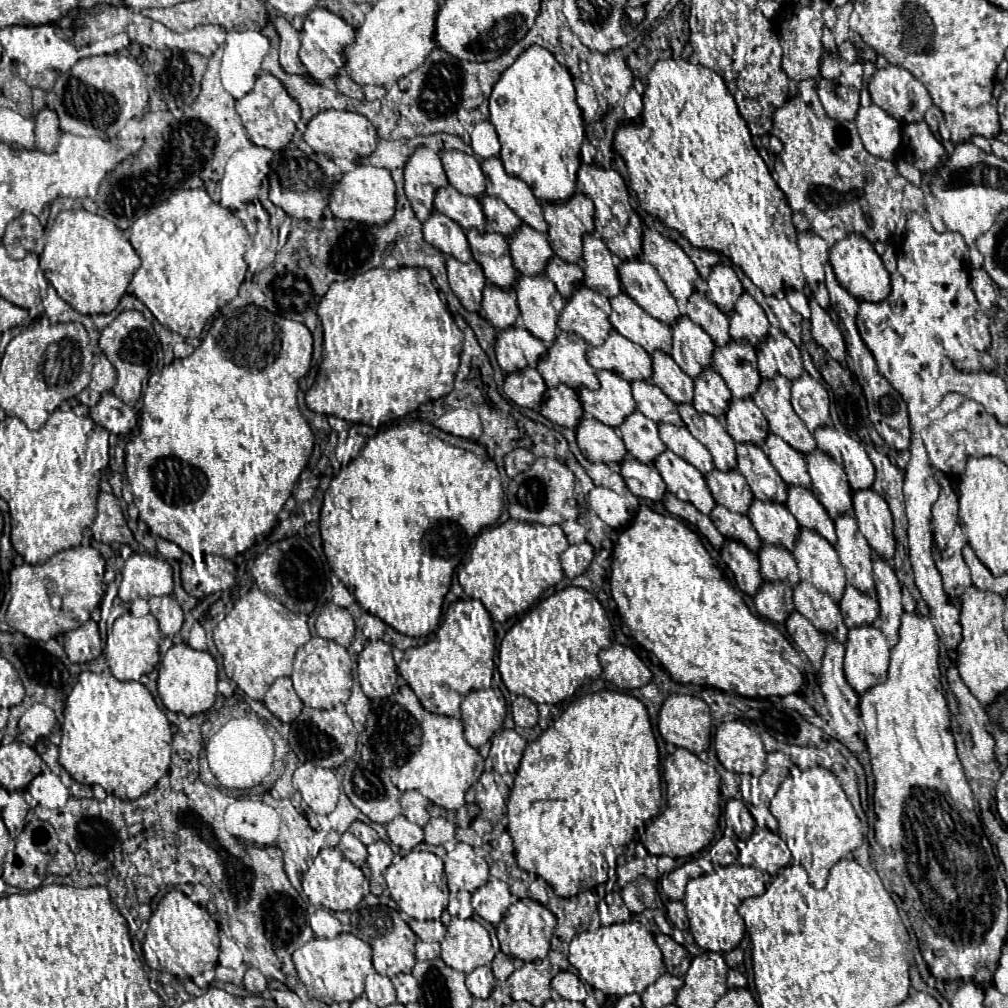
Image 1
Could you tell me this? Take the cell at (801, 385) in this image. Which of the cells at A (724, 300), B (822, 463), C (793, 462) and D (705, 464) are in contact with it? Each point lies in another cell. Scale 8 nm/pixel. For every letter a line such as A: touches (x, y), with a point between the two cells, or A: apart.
A: apart
B: apart
C: apart
D: apart

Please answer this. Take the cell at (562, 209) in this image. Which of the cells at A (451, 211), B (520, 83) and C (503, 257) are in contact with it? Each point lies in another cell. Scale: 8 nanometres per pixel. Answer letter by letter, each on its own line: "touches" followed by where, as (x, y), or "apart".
A: apart
B: touches (560, 200)
C: apart

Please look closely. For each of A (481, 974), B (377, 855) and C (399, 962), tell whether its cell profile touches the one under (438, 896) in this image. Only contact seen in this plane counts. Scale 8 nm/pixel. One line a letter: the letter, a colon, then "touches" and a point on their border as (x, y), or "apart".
A: apart
B: touches (388, 866)
C: touches (402, 914)

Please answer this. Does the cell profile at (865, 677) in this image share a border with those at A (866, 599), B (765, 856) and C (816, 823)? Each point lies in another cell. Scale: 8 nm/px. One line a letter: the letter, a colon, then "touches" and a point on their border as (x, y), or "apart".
A: touches (861, 624)
B: apart
C: apart

